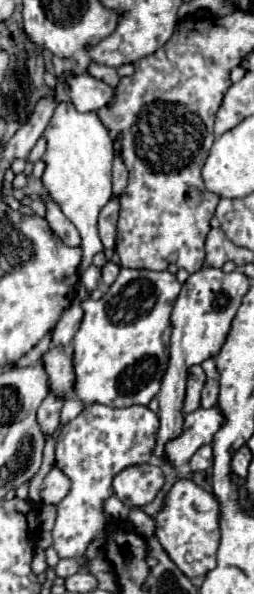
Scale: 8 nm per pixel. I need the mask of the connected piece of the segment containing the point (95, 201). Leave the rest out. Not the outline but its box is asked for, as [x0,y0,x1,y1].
[43,102,113,270]

